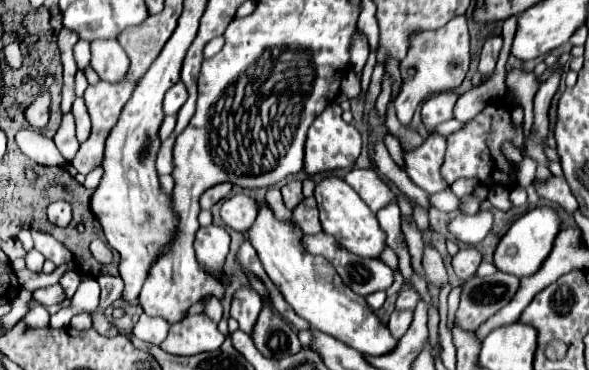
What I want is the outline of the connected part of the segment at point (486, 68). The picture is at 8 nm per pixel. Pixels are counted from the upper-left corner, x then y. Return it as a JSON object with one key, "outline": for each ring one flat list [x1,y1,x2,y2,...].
{"outline":[[493,36,493,38,489,38,489,40,485,42,485,46,483,46,481,60,479,60,479,74,481,74,483,82,487,82,489,76,493,74,493,70,495,70,501,44,503,44,503,38,501,38,501,36]]}

